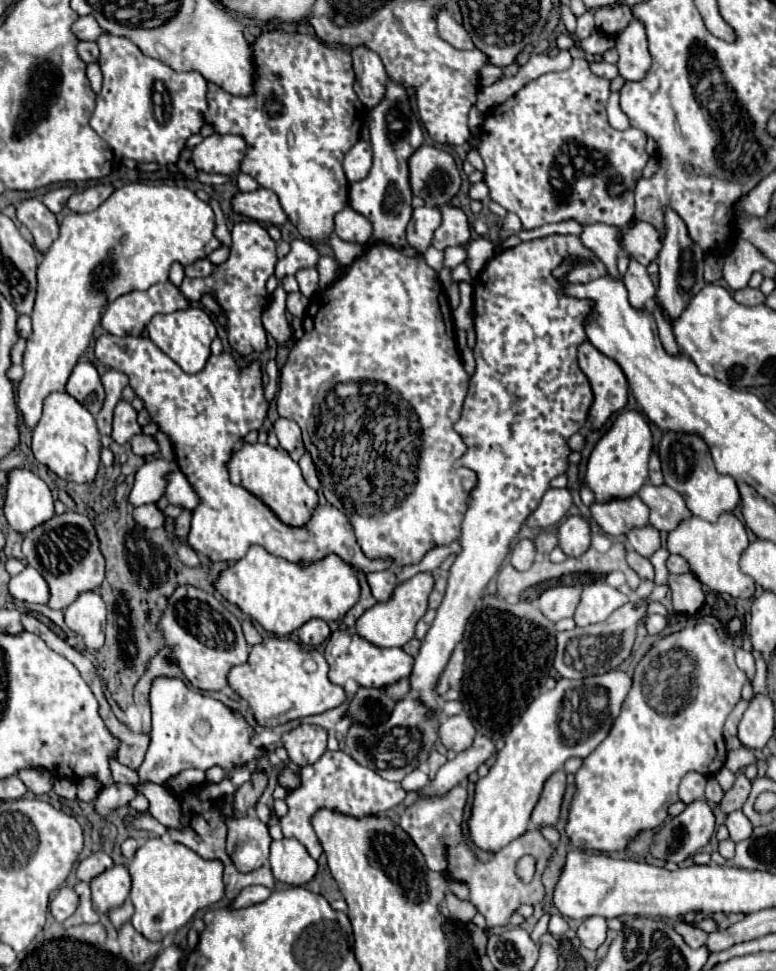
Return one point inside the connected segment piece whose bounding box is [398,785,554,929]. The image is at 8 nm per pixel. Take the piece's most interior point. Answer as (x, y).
(435, 827)

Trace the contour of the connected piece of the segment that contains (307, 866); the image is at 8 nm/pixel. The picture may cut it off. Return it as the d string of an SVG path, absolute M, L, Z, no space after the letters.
M284 837L280 841L272 841L268 861L276 881L286 885L304 885L318 871L318 863L296 839Z

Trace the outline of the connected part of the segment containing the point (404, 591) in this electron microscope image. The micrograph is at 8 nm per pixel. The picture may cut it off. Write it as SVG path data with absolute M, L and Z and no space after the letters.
M416 573L412 579L400 583L388 601L376 603L358 617L356 633L376 647L404 647L414 637L416 621L428 609L428 595L432 591L432 585L434 577L430 573Z

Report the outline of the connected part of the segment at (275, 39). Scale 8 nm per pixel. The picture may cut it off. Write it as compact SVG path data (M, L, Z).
M272 29L272 31L264 31L260 37L256 37L252 41L252 57L254 57L254 91L246 97L238 97L238 95L232 95L224 89L220 89L218 85L214 83L208 83L208 109L202 113L204 121L210 123L214 127L216 133L230 133L230 135L240 135L244 141L246 141L246 155L244 159L240 161L240 171L250 175L252 179L256 179L256 183L264 189L270 189L276 193L284 213L288 215L288 219L292 221L292 225L302 233L304 239L310 239L310 241L324 241L330 233L332 233L332 225L334 225L334 215L344 209L348 205L348 179L344 175L344 169L342 169L342 159L346 155L346 151L358 143L360 139L360 127L364 123L364 117L366 117L366 107L362 105L362 101L358 99L358 95L354 93L352 85L354 85L354 71L352 71L352 57L350 57L350 51L346 49L340 49L340 47L330 47L330 45L324 45L324 41L316 39L316 37L310 37L306 33L298 33L298 31L282 31L282 29Z

